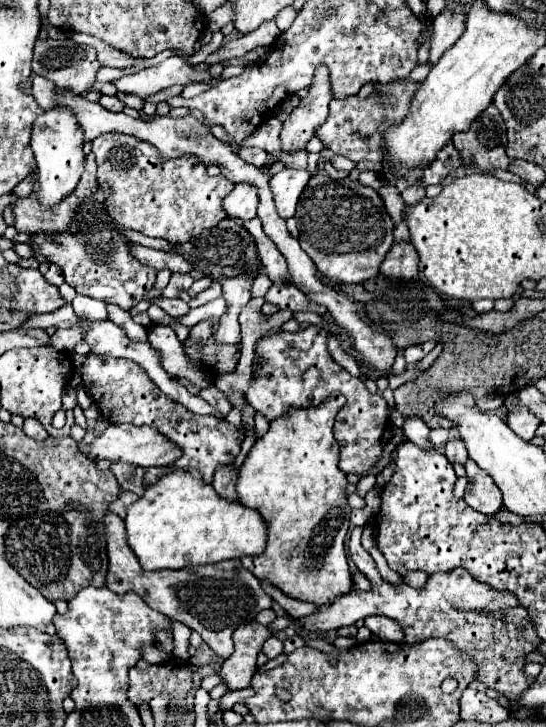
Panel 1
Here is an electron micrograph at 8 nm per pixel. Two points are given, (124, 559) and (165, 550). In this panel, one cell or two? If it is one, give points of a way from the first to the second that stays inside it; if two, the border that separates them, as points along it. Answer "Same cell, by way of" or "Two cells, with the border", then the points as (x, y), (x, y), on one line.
Two cells, with the border (124, 518), (126, 542), (129, 544), (130, 550), (135, 554), (135, 557), (137, 557), (142, 570), (148, 572), (181, 570), (194, 566), (219, 563)

